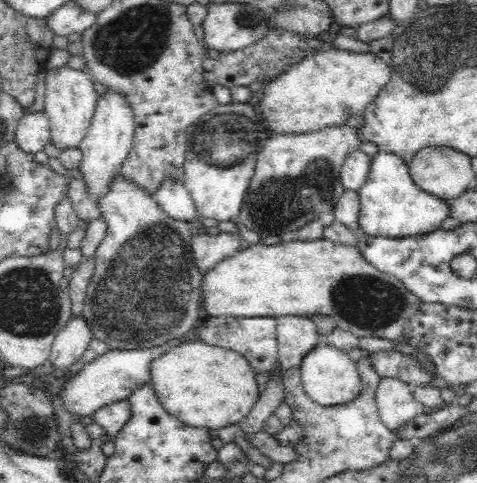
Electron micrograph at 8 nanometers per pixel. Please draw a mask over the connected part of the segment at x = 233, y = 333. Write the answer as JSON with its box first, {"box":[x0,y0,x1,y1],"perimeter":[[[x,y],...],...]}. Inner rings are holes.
{"box":[192,317,278,375],"perimeter":[[[206,317],[204,320],[199,321],[196,328],[194,328],[192,340],[238,352],[238,354],[242,355],[250,363],[251,369],[256,375],[260,374],[260,372],[271,371],[276,361],[278,361],[277,323],[272,317]]]}

